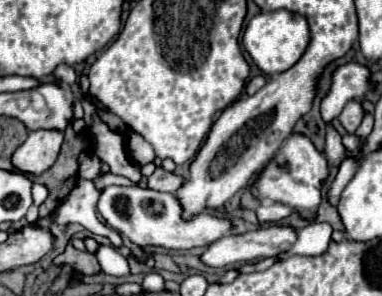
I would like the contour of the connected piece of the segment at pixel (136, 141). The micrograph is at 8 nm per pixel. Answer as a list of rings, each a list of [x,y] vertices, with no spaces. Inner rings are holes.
[[[131,132],[131,134],[127,136],[127,148],[129,148],[131,158],[133,158],[139,166],[149,164],[149,162],[155,160],[153,146],[151,146],[141,134],[137,134],[137,132]]]

